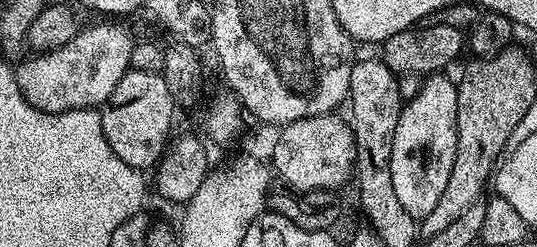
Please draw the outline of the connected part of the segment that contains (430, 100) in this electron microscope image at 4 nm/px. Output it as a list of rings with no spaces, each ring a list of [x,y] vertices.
[[[438,73],[428,76],[413,99],[402,106],[399,125],[395,125],[395,141],[391,145],[391,185],[395,185],[395,194],[403,209],[411,213],[415,220],[422,220],[443,194],[447,186],[447,177],[451,177],[451,165],[455,161],[457,144],[457,83],[448,79],[448,74]]]

